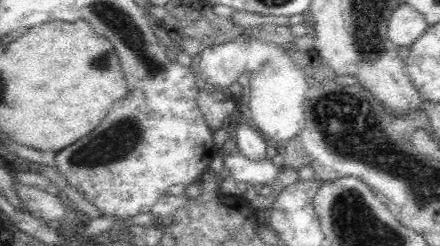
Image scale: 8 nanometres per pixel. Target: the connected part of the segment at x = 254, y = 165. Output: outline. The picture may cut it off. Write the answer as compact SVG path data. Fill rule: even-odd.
M221 147L219 150L224 160L224 168L229 170L230 177L234 180L241 180L258 188L275 183L279 169L272 161L265 158L260 161L247 160L239 151L231 151L228 155Z

